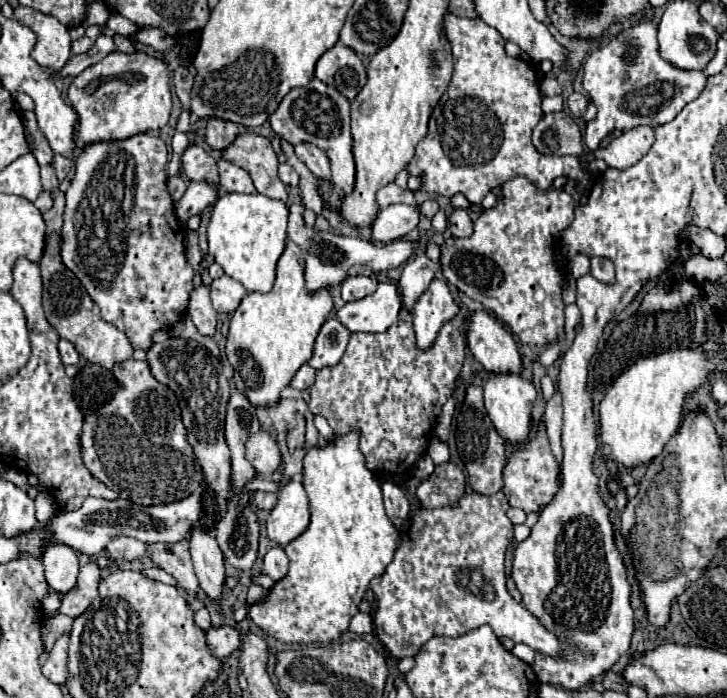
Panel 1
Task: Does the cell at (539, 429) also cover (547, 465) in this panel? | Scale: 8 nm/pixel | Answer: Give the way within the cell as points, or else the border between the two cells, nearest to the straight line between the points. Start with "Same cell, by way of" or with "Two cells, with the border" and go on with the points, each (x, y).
Same cell, by way of (545, 447)

